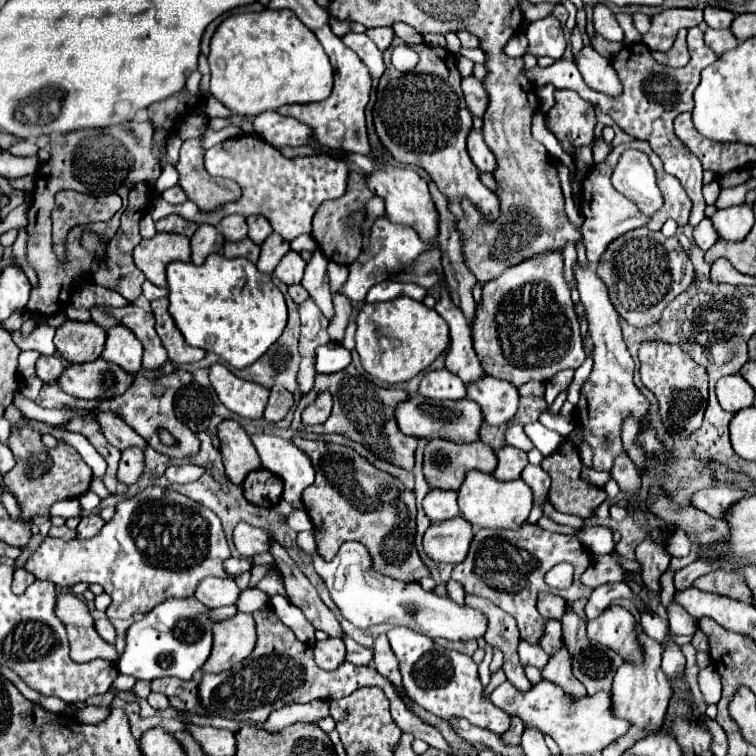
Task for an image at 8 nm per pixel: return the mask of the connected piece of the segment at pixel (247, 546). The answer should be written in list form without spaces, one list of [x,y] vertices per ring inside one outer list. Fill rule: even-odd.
[[[240,521],[234,529],[234,545],[242,557],[252,557],[254,553],[268,551],[268,539],[270,533],[266,529],[258,529],[244,521]]]

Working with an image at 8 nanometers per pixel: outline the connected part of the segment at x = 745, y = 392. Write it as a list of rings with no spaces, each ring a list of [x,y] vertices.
[[[740,373],[722,377],[716,383],[716,395],[718,395],[720,405],[730,413],[740,411],[752,405],[754,401],[754,389],[748,385],[748,381]]]

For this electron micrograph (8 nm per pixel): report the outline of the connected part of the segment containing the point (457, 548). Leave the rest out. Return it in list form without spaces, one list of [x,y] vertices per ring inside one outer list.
[[[452,517],[440,523],[432,523],[426,533],[422,547],[426,555],[436,563],[460,563],[468,555],[474,527],[462,517]]]

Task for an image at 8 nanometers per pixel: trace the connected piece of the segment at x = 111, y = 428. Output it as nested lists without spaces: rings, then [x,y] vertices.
[[[100,413],[98,421],[102,425],[104,437],[108,439],[108,443],[120,451],[128,449],[128,447],[140,447],[146,449],[146,441],[132,429],[128,427],[120,417],[116,417],[114,413]]]

